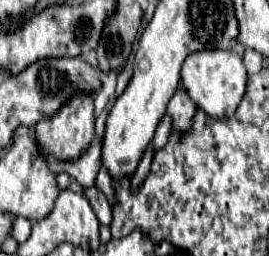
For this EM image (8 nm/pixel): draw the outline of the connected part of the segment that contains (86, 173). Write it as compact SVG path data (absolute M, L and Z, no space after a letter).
M92 141L92 145L74 161L62 161L54 157L48 163L52 171L68 173L82 189L94 187L96 175L100 171L100 141Z

